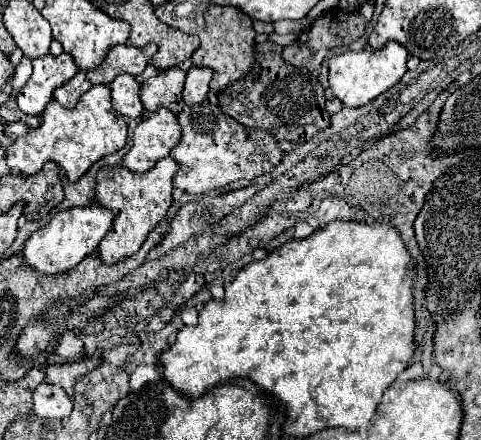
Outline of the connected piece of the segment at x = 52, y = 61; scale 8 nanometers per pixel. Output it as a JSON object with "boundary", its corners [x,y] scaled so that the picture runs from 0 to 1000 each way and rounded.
{"boundary":[[[100,120],[71,134],[67,148],[71,166],[46,198],[46,207],[33,216],[33,234],[54,261],[87,261],[100,230],[108,225],[108,207],[121,193],[146,184],[162,166],[162,152],[146,120]]]}

